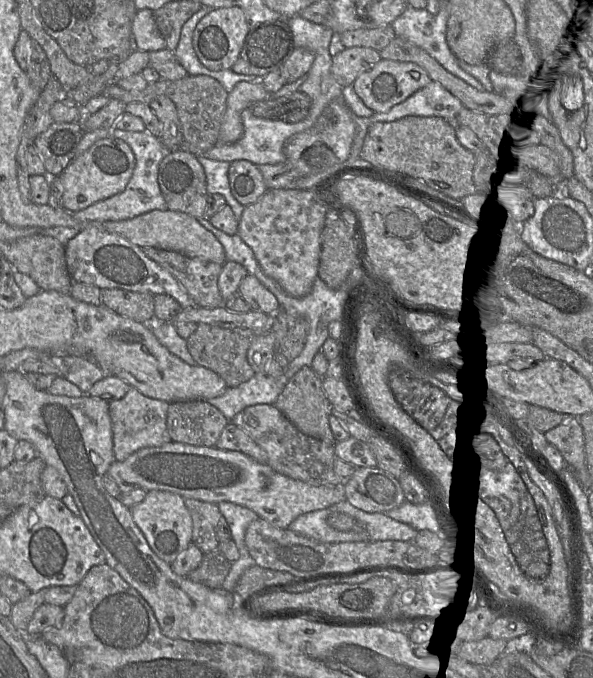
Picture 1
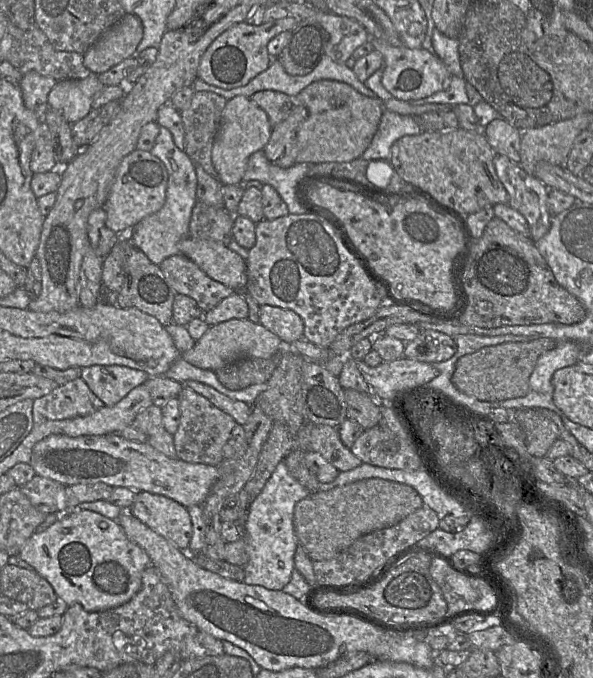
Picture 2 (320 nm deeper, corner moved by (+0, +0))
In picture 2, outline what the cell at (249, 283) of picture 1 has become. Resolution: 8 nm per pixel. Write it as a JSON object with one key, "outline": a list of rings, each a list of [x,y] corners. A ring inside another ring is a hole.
{"outline":[[[261,305],[259,307],[259,317],[259,322],[275,333],[285,346],[291,345],[304,336],[302,318],[290,309]]]}

